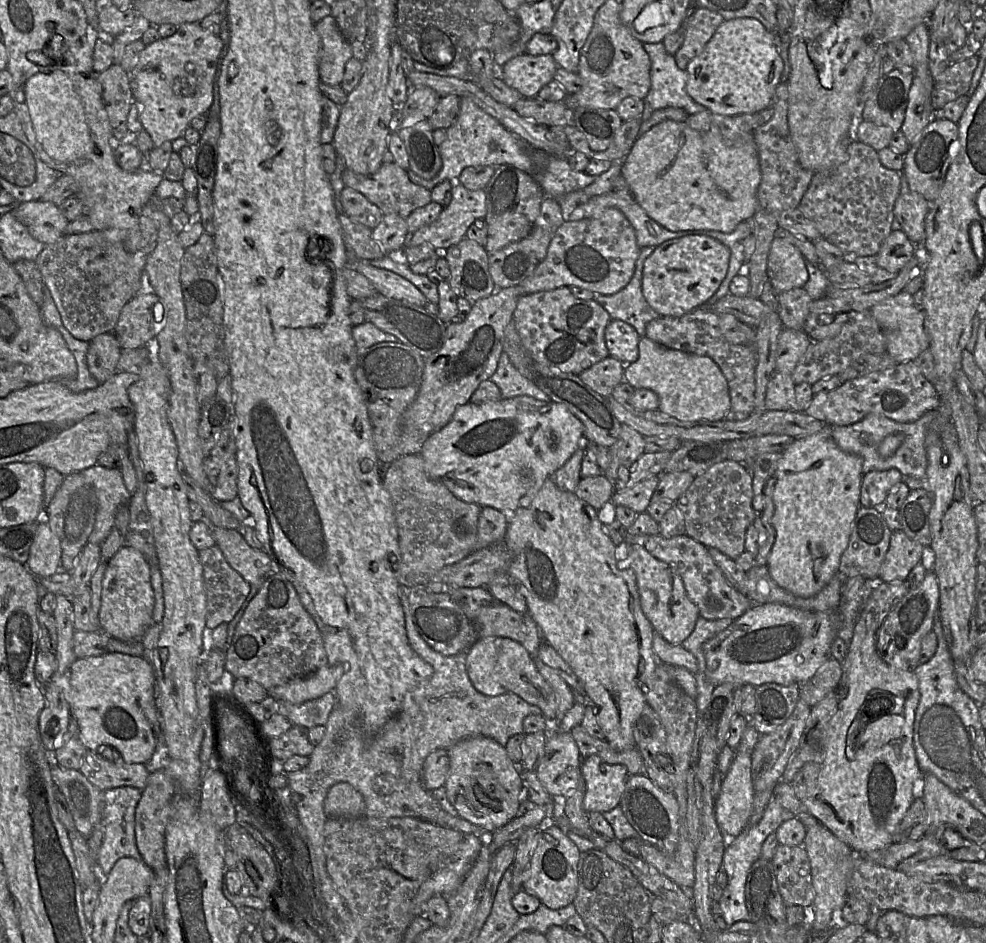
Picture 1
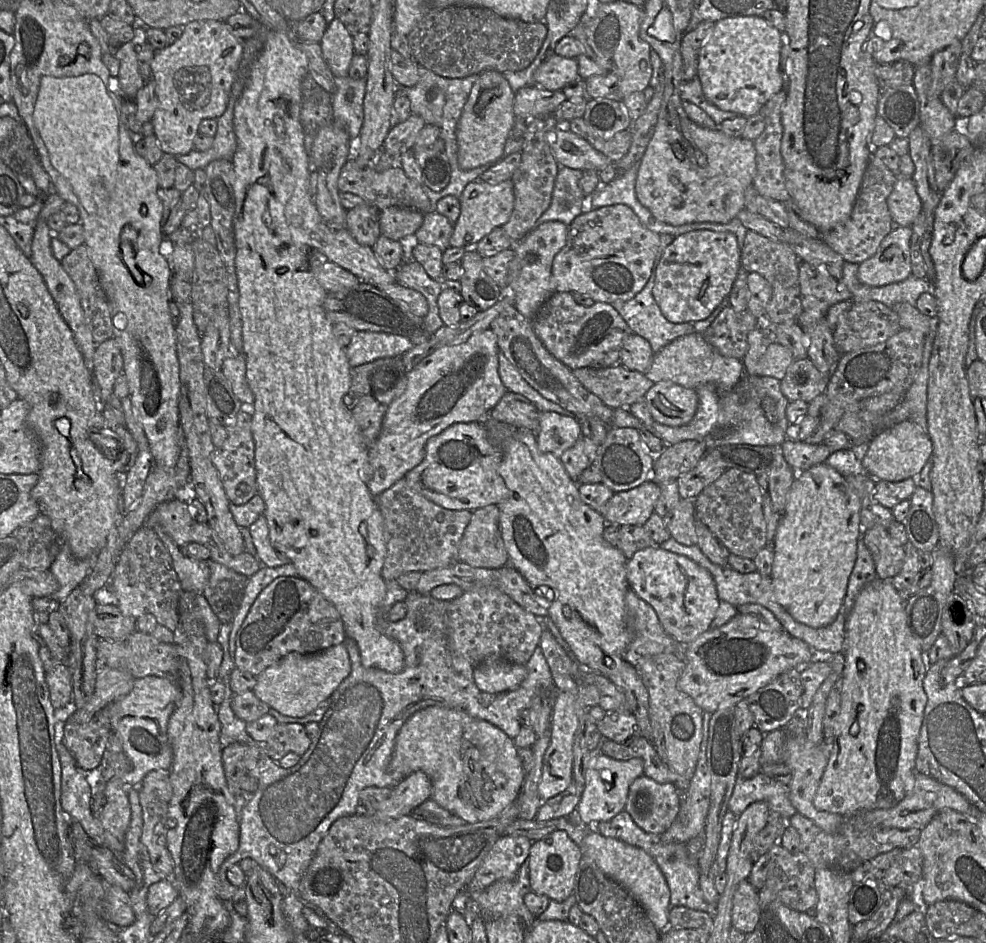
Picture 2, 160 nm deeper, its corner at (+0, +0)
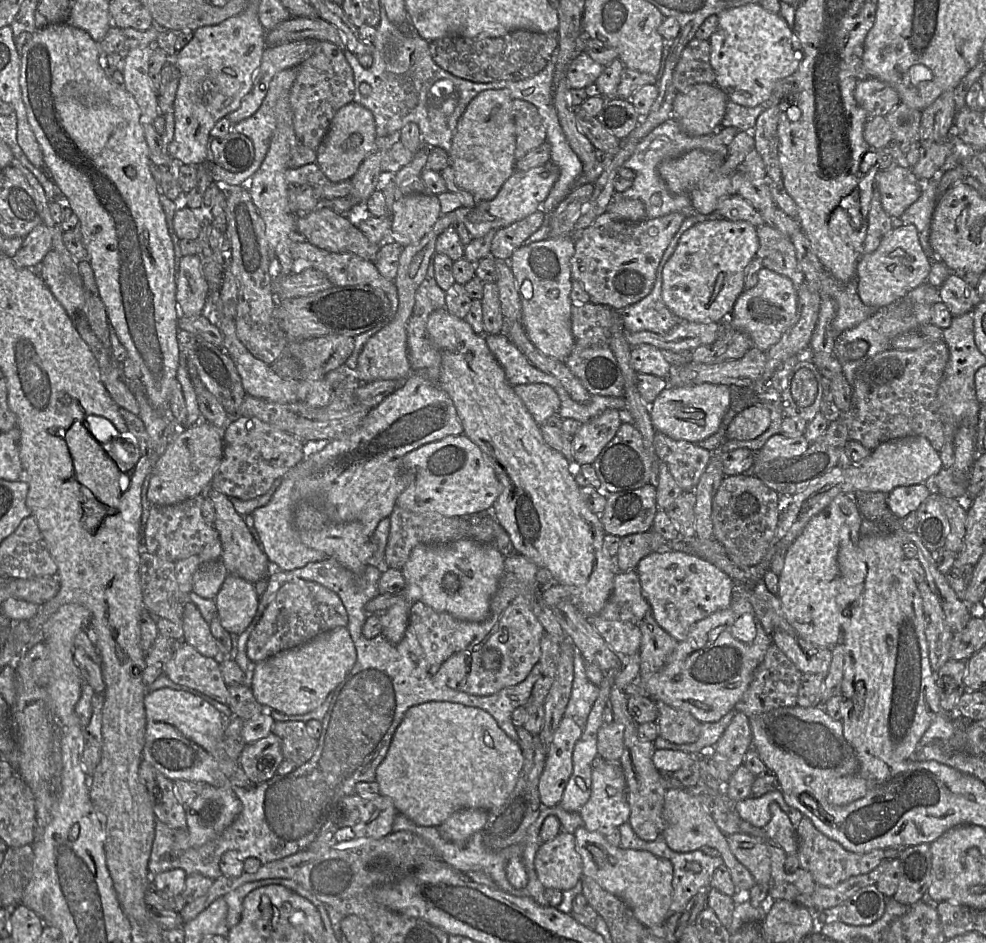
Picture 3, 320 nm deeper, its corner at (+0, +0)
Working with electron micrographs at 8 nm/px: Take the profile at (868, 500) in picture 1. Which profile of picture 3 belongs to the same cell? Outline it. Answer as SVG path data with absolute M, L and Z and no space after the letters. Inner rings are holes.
M925 484L896 487L887 495L887 506L896 518L902 519L916 512L929 494Z

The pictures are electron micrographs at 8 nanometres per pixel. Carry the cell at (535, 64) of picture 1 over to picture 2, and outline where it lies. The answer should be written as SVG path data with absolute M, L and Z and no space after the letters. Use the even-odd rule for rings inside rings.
M553 54L545 59L533 76L533 86L547 90L562 90L576 82L579 77L576 58L566 58Z

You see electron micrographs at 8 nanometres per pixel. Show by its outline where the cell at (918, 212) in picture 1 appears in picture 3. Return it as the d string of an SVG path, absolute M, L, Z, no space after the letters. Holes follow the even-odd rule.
M902 162L878 171L875 178L875 188L880 193L882 208L891 218L900 218L920 197L922 185Z

